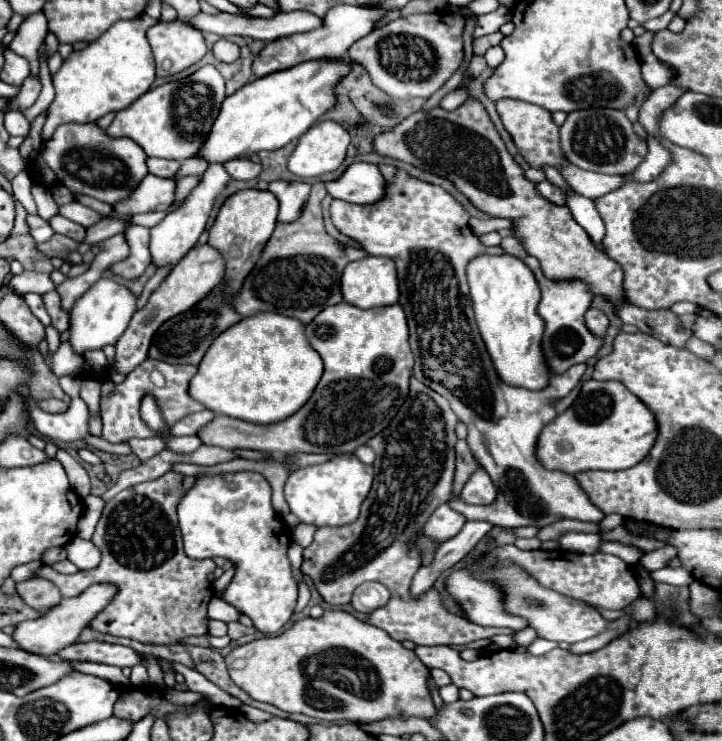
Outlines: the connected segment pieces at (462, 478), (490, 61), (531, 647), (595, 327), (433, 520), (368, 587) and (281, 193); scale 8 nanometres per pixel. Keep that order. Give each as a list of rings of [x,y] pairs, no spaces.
[[[464,440],[456,442],[456,472],[454,472],[454,490],[452,496],[458,496],[462,486],[466,484],[466,478],[478,468],[478,462],[474,462],[474,456],[470,454],[470,448]]]
[[[494,46],[494,48],[490,48],[490,50],[486,52],[484,58],[486,58],[488,68],[490,68],[490,70],[496,70],[496,68],[502,64],[502,60],[504,60],[504,52],[502,52],[500,46]]]
[[[537,638],[527,646],[527,651],[535,656],[540,656],[550,652],[550,650],[556,647],[558,647],[558,643],[556,642]]]
[[[590,308],[590,310],[586,312],[586,326],[588,326],[594,334],[604,336],[606,330],[608,330],[608,326],[610,326],[610,320],[608,320],[608,316],[606,316],[602,310]]]
[[[440,504],[432,512],[432,516],[426,520],[422,534],[428,536],[432,542],[440,544],[440,542],[456,536],[464,524],[466,524],[466,518],[462,518],[462,514],[452,510],[448,504]]]
[[[366,582],[354,592],[350,604],[356,612],[370,614],[376,608],[386,604],[386,588],[382,584],[376,584],[376,582]]]
[[[272,182],[268,188],[280,200],[278,222],[294,222],[310,194],[310,186],[304,182]]]

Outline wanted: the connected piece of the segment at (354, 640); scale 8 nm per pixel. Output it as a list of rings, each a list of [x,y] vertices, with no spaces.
[[[328,610],[322,618],[302,618],[286,632],[248,642],[224,656],[230,678],[248,696],[258,702],[272,704],[288,714],[304,714],[324,722],[370,724],[386,718],[434,718],[436,708],[430,696],[430,672],[412,650],[394,642],[384,630],[370,626],[350,612]]]

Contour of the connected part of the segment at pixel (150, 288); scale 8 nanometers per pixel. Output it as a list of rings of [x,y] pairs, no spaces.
[[[164,266],[157,269],[156,273],[146,283],[140,298],[137,299],[136,311],[145,306],[151,293],[158,288],[162,280],[171,272],[172,268],[172,266]]]

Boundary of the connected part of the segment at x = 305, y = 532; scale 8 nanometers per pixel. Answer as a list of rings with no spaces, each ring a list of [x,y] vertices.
[[[300,524],[300,526],[296,528],[296,532],[294,532],[294,542],[296,542],[298,546],[306,548],[306,546],[312,542],[312,538],[314,538],[314,532],[316,532],[316,526]]]

